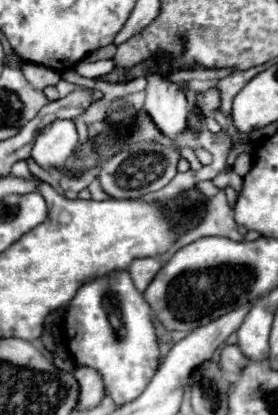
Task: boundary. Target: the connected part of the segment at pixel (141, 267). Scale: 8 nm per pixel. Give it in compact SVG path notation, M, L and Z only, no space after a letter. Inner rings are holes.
M148 256L148 258L136 258L136 260L132 260L128 272L132 276L134 286L140 292L144 292L148 288L148 282L152 282L152 278L158 274L160 268L162 268L162 260L154 258L154 256Z

